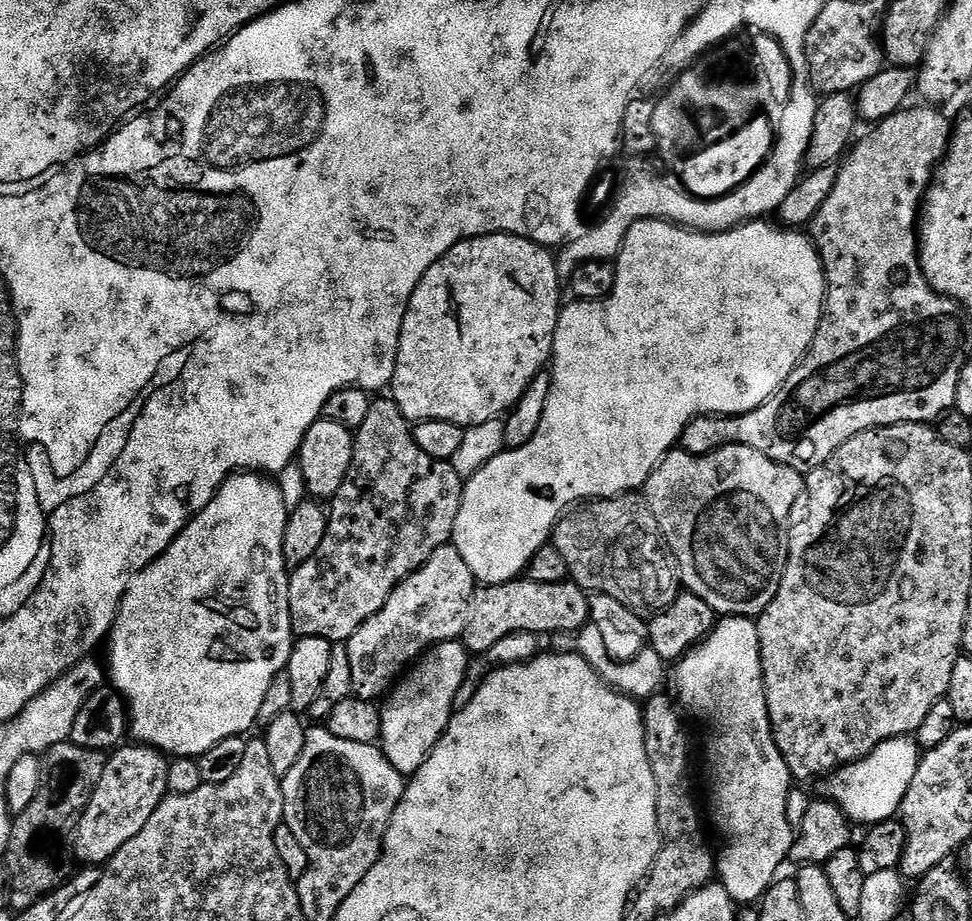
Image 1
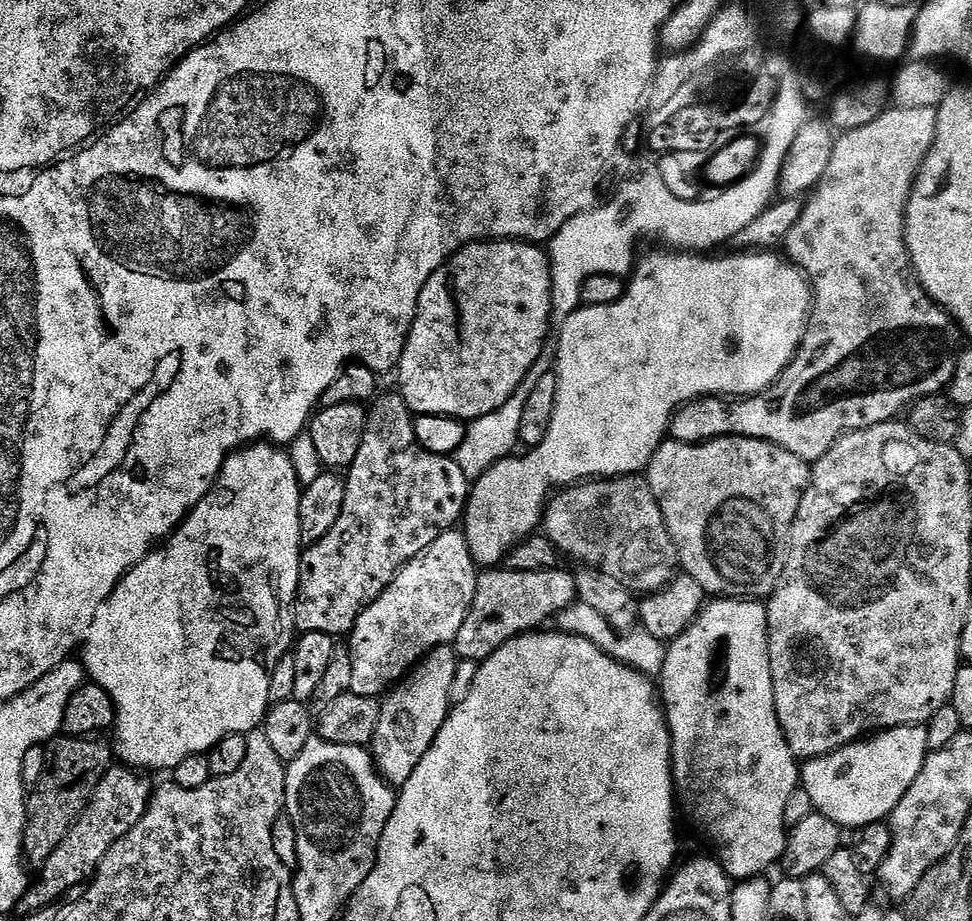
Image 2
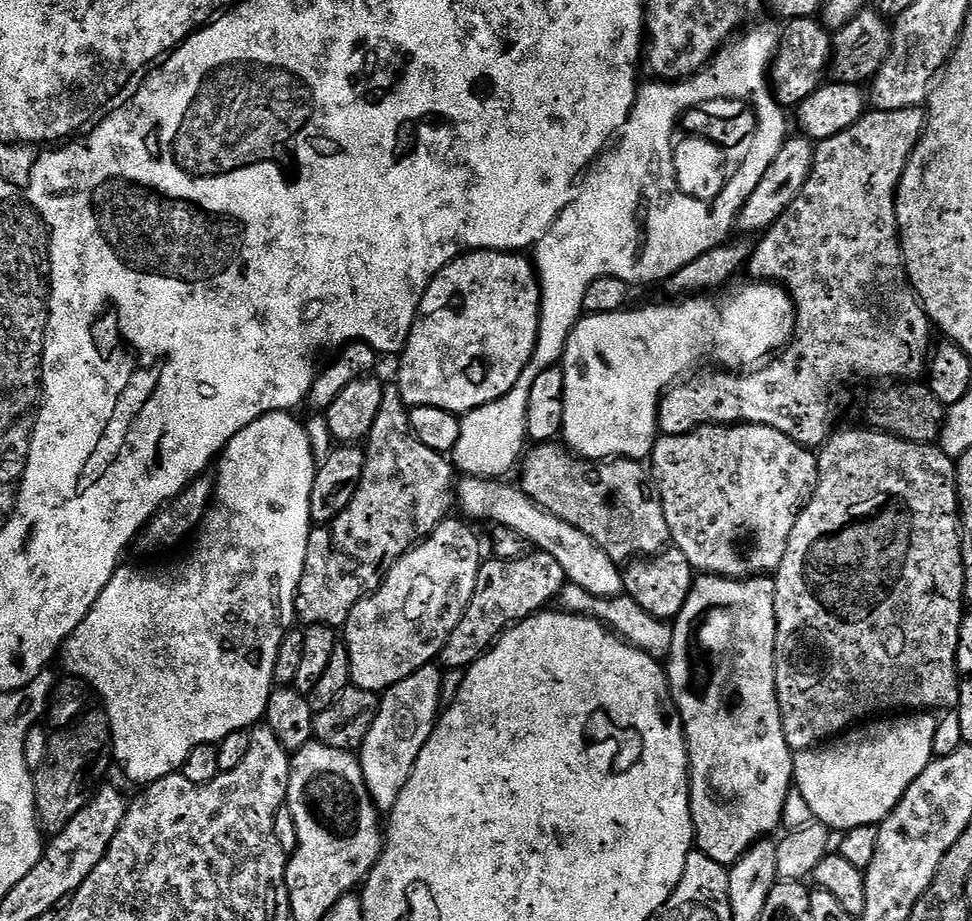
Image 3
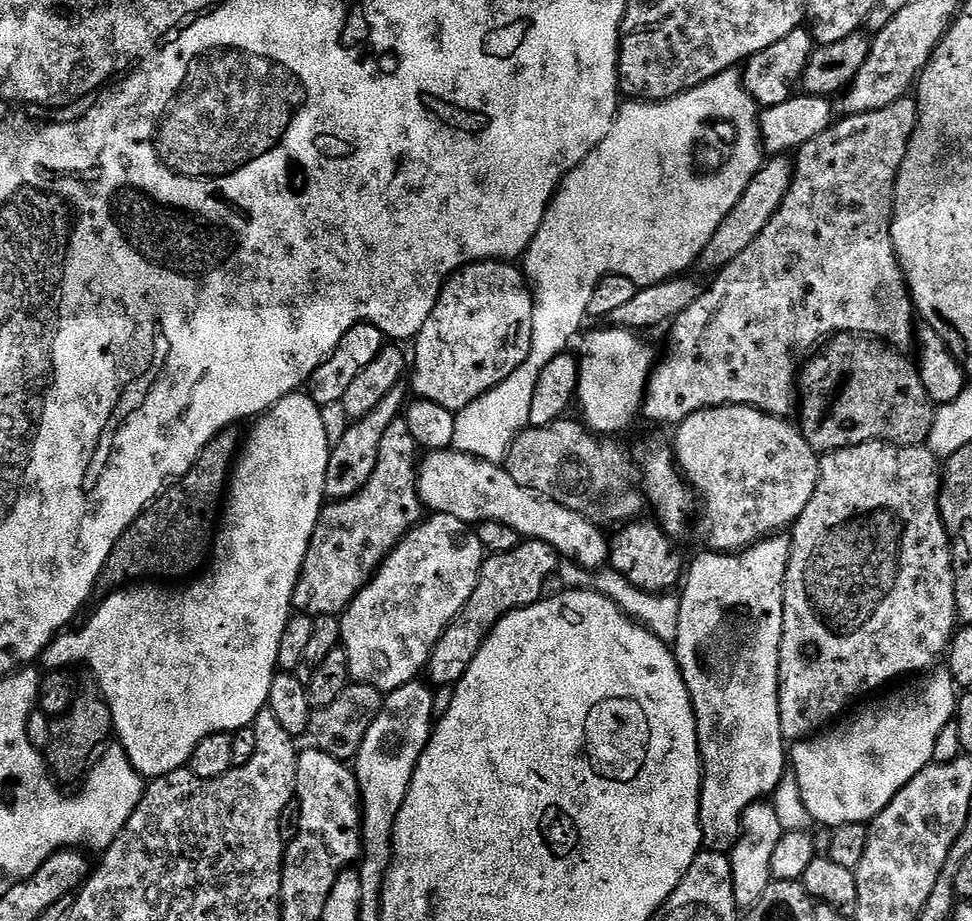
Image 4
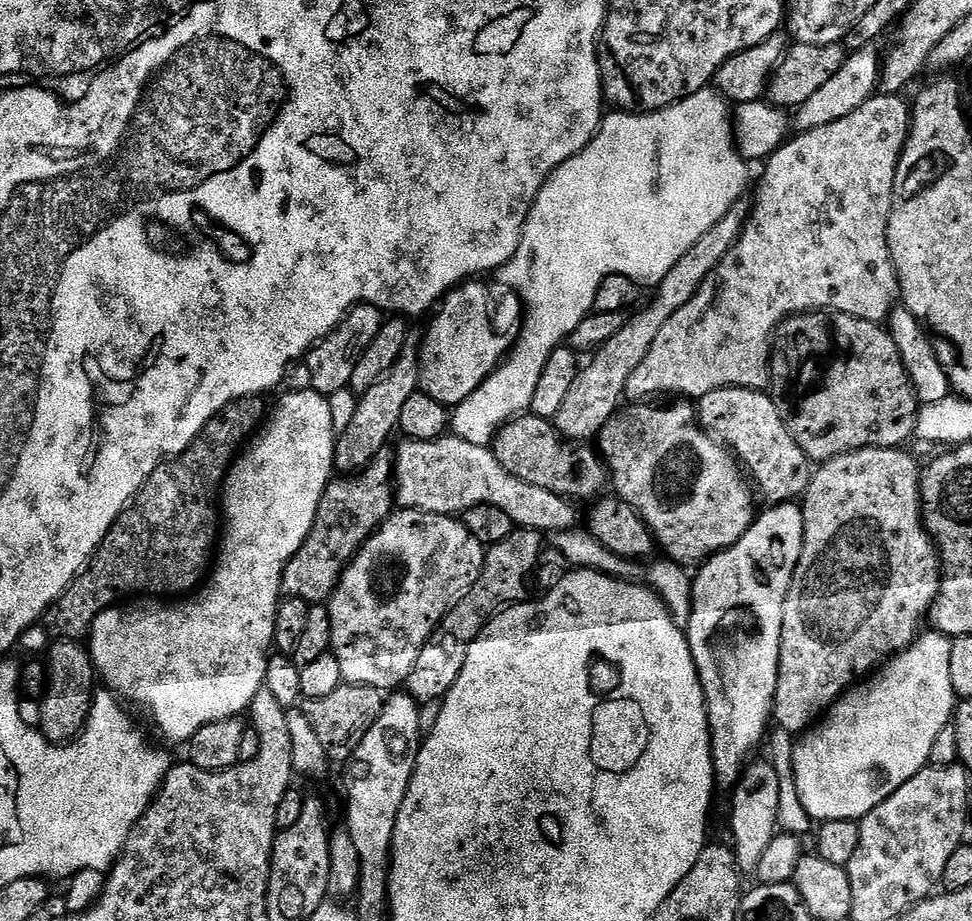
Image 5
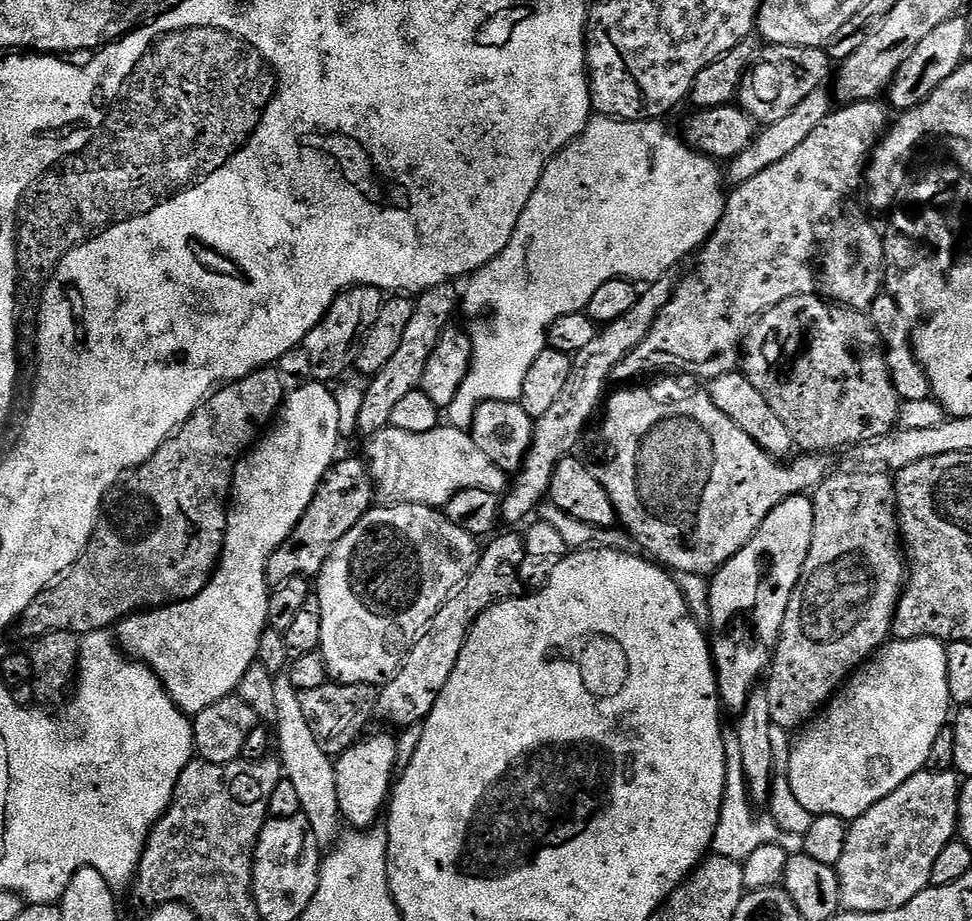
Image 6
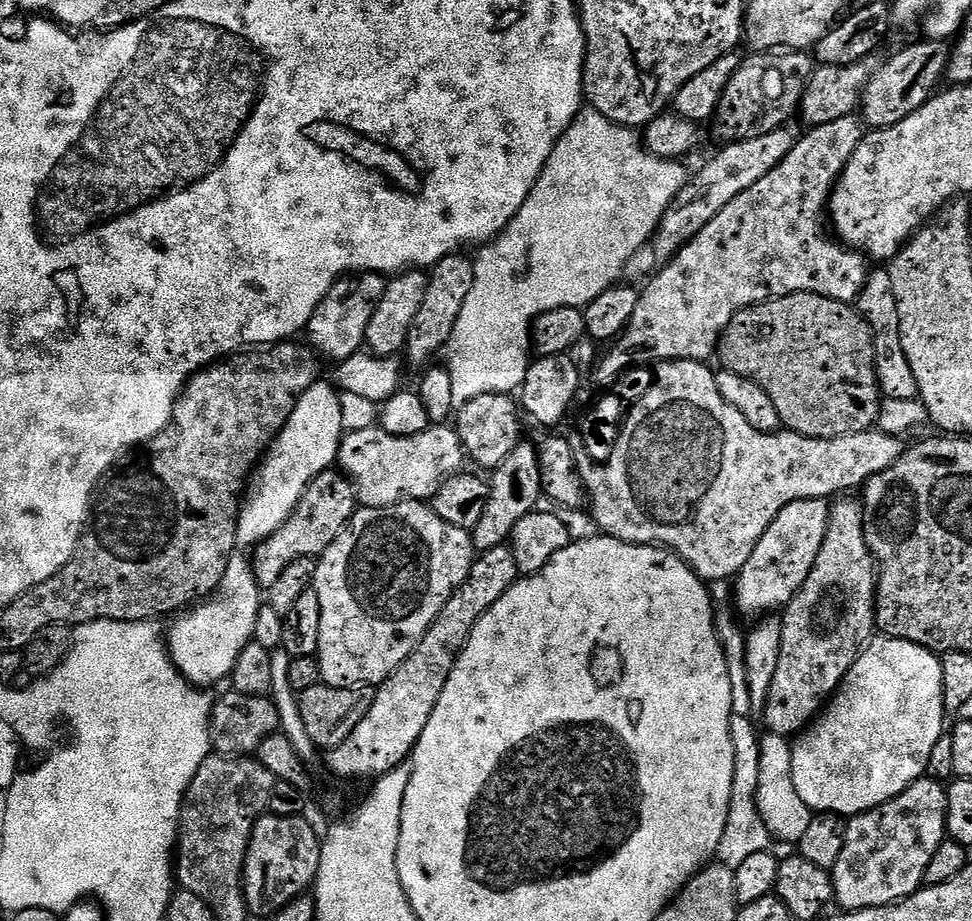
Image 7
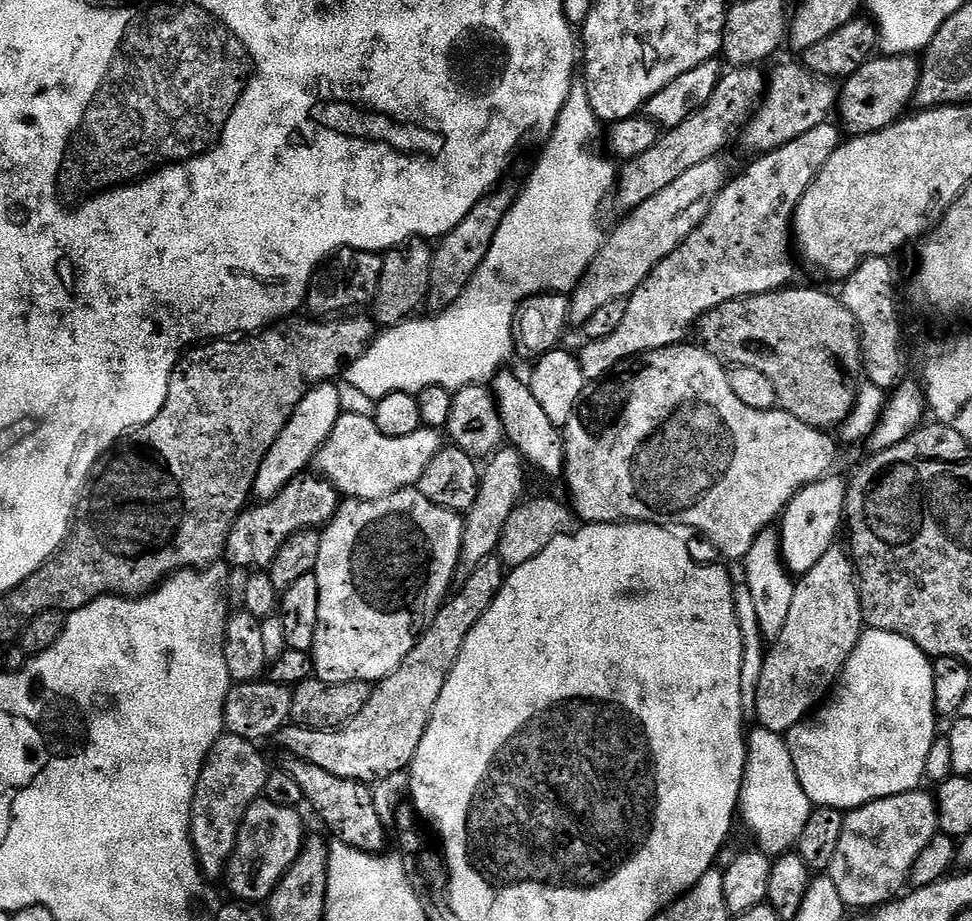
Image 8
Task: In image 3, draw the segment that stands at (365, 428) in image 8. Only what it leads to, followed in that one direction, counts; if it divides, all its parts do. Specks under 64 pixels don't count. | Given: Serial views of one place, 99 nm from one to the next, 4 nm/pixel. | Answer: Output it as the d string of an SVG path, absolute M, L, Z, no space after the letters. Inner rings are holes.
M464 476L455 485L454 500L465 512L463 515L469 521L492 520L493 525L510 526L510 530L518 530L528 540L529 545L535 546L539 551L550 554L562 566L567 583L582 586L595 596L618 596L624 592L624 574L621 565L594 542L587 534L582 534L570 522L562 522L562 518L554 518L546 509L541 508L520 491L519 487L512 488L503 479L484 480L480 476Z

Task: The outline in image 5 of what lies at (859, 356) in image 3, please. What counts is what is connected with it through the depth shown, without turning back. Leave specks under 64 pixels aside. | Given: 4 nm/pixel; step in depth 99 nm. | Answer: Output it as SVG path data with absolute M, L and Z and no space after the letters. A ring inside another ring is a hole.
M877 94L854 114L846 114L846 118L838 118L838 122L830 122L830 126L818 126L818 130L801 132L793 135L784 141L784 144L769 156L763 165L764 177L760 180L760 185L756 188L752 213L748 216L746 226L738 238L736 245L722 258L722 262L698 286L698 294L678 310L678 314L673 314L666 321L666 326L662 326L662 331L658 333L658 338L654 338L654 346L650 346L650 354L638 362L634 374L630 374L630 379L626 381L625 397L632 402L648 402L652 396L668 396L664 398L699 398L710 394L710 390L722 390L723 388L755 388L764 390L769 387L772 370L770 361L772 359L772 341L776 335L776 329L780 327L783 320L797 312L841 312L850 314L854 318L869 320L875 324L887 321L888 315L893 308L897 307L900 294L900 283L894 270L894 262L890 258L888 249L888 223L890 222L890 210L892 209L892 197L898 191L896 182L896 171L900 155L904 149L904 144L908 140L908 130L912 126L912 114L909 101L904 101L903 95L885 96Z

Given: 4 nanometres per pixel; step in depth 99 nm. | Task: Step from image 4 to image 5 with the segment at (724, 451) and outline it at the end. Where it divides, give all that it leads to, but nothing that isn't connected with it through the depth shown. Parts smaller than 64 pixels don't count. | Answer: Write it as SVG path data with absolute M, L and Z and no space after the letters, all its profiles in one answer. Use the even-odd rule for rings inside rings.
M755 388L710 390L710 394L699 397L698 419L704 431L711 432L721 444L731 449L758 489L759 499L761 496L768 500L764 502L769 505L787 504L803 497L814 468L802 446L794 442L777 401L772 401L768 394Z

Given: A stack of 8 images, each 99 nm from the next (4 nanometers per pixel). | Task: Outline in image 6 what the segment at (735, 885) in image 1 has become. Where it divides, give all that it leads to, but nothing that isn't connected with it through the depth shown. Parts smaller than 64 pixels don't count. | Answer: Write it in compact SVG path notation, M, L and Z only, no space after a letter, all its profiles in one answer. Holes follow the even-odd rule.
M807 495L791 496L786 498L786 502L782 502L778 506L774 506L774 510L770 510L770 514L766 518L766 522L762 522L762 526L754 534L754 538L750 538L750 542L746 542L746 546L742 550L738 550L738 554L734 554L734 558L730 558L730 562L723 564L720 569L711 577L708 589L710 590L710 610L712 618L710 621L710 643L712 646L712 661L716 663L716 681L720 687L720 702L725 709L733 708L736 714L743 713L745 706L748 704L748 699L752 697L752 693L757 691L759 682L762 677L769 671L773 652L776 644L780 640L780 631L782 630L782 622L786 618L786 606L790 606L790 598L794 594L794 590L800 581L800 575L804 569L806 558L810 554L810 546L814 538L814 506L811 499Z

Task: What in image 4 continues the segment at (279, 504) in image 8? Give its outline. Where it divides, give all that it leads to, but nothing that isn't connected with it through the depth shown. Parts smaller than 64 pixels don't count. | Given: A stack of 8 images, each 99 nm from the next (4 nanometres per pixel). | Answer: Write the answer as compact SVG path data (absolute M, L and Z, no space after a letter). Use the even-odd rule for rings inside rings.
M398 418L390 422L386 435L382 437L382 446L378 446L378 466L374 474L370 474L366 486L362 486L362 490L350 498L325 503L320 509L320 517L314 526L314 534L310 538L310 546L306 550L306 558L300 567L300 577L292 595L292 606L297 613L313 618L343 613L350 601L364 589L366 578L371 577L383 564L400 539L421 523L426 509L416 489L417 471L418 449L414 434L410 434L410 426Z

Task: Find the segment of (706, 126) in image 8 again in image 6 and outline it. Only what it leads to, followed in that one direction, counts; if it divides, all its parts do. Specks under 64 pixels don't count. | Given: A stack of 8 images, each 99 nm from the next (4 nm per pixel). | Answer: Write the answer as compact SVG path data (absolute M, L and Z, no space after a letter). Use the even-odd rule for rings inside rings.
M769 44L761 47L756 60L742 78L739 107L743 108L744 113L752 117L757 125L779 122L794 110L794 106L799 106L808 95L814 94L814 90L825 87L833 72L834 61L823 48Z

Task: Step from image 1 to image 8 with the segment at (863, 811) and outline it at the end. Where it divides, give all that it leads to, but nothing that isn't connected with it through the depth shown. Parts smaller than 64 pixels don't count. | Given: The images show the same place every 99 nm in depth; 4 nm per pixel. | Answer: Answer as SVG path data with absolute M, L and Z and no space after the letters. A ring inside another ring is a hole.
M868 628L860 633L860 641L858 646L854 646L854 654L850 654L846 666L840 671L840 678L834 685L834 695L827 702L821 703L802 723L790 729L786 734L786 739L790 750L790 758L794 758L794 770L798 774L798 782L802 782L802 790L806 790L806 794L812 800L813 805L822 808L851 810L861 808L864 804L881 800L887 796L902 794L903 792L914 792L921 787L920 780L925 779L926 754L938 735L936 723L938 723L938 717L934 706L932 660L921 648L914 646L914 642L910 642L898 634L890 634L886 630Z

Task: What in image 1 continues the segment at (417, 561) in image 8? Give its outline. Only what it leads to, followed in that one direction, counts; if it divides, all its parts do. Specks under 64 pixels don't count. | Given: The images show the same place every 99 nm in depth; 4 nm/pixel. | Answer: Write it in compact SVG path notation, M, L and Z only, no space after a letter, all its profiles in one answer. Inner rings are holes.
M451 542L434 550L432 557L417 572L408 575L392 591L390 598L386 598L386 606L382 606L382 610L378 610L374 618L362 622L362 626L358 626L358 630L346 641L350 654L350 670L354 673L352 696L358 700L379 701L403 677L406 669L417 663L429 648L437 644L459 641L468 621L472 594L477 587L478 581L472 575L470 566L466 566L462 554L458 554Z

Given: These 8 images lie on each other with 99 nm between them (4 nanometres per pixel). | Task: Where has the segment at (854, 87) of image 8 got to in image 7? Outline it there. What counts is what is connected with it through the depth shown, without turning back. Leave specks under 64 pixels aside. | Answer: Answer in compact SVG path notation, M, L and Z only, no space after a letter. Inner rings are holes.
M920 38L917 44L906 45L885 64L881 63L860 95L858 112L863 123L875 130L889 128L902 122L902 118L910 118L910 114L914 114L914 110L921 108L931 96L936 95L941 87L940 79L945 79L949 55L950 48L945 41Z

